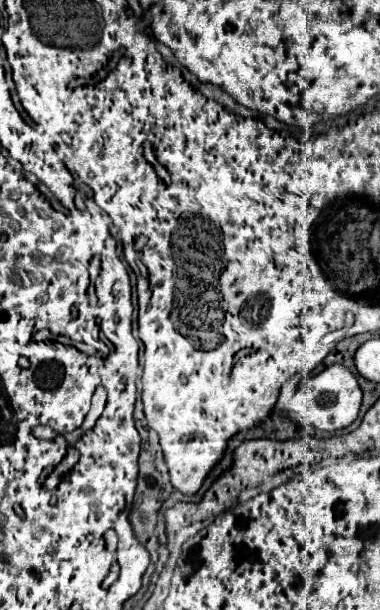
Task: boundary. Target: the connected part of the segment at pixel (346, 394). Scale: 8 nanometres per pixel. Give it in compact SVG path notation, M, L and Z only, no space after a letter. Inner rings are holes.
M336 363L336 365L328 365L318 375L304 379L298 387L296 401L298 403L294 404L293 411L288 413L294 423L300 426L304 421L322 431L336 431L336 429L348 427L356 419L362 403L362 391L358 387L356 377L344 365Z

